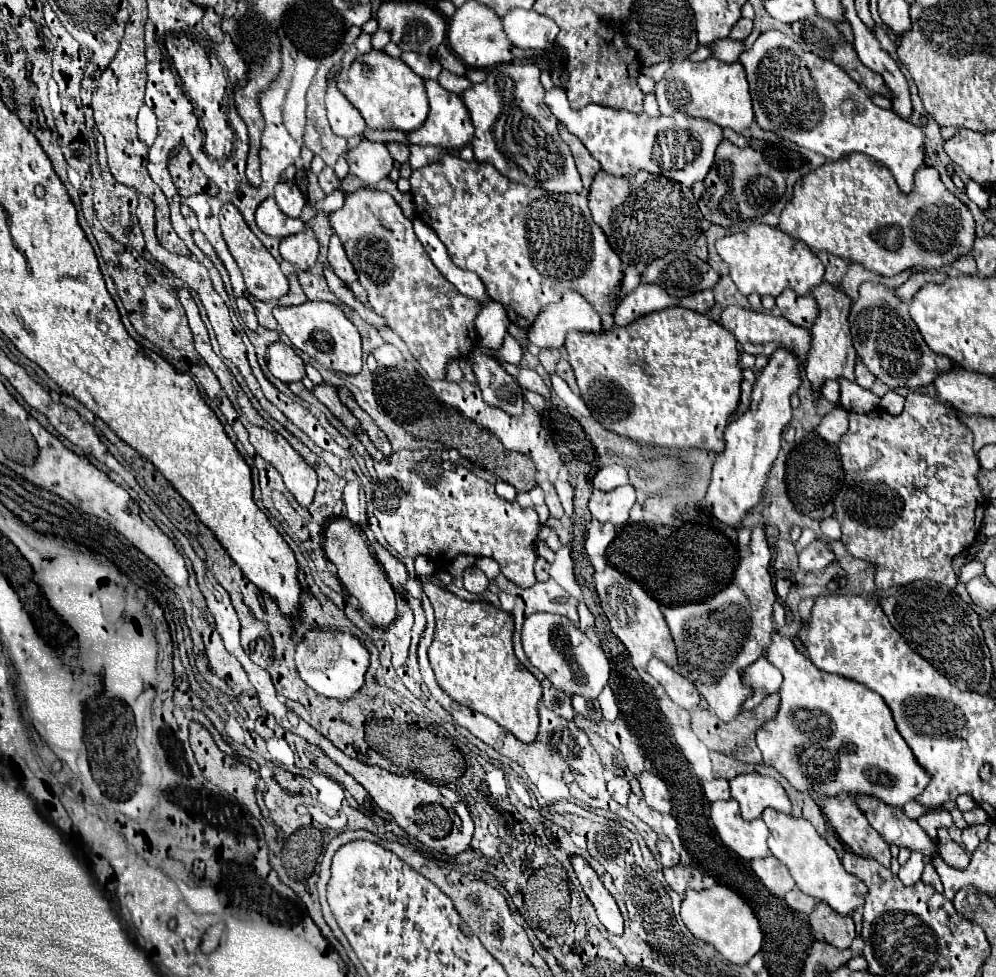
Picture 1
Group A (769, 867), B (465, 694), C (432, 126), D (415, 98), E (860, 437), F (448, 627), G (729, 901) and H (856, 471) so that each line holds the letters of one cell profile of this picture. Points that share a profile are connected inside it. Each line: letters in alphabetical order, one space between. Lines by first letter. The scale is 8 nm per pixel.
A
B F
C
D
E H
G

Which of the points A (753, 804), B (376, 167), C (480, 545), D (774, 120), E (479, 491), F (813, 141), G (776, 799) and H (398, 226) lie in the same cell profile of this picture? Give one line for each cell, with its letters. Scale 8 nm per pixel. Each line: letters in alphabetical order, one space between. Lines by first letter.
A G
B
C E
D F
H

